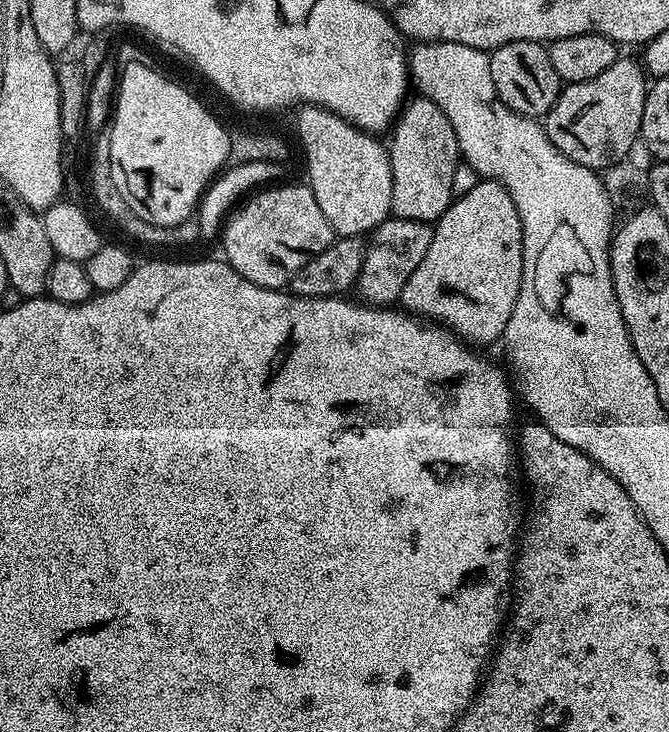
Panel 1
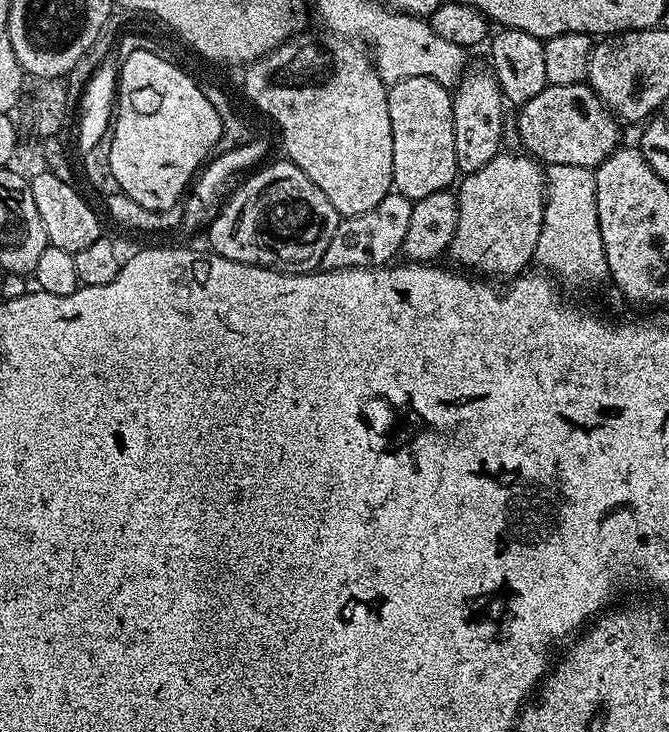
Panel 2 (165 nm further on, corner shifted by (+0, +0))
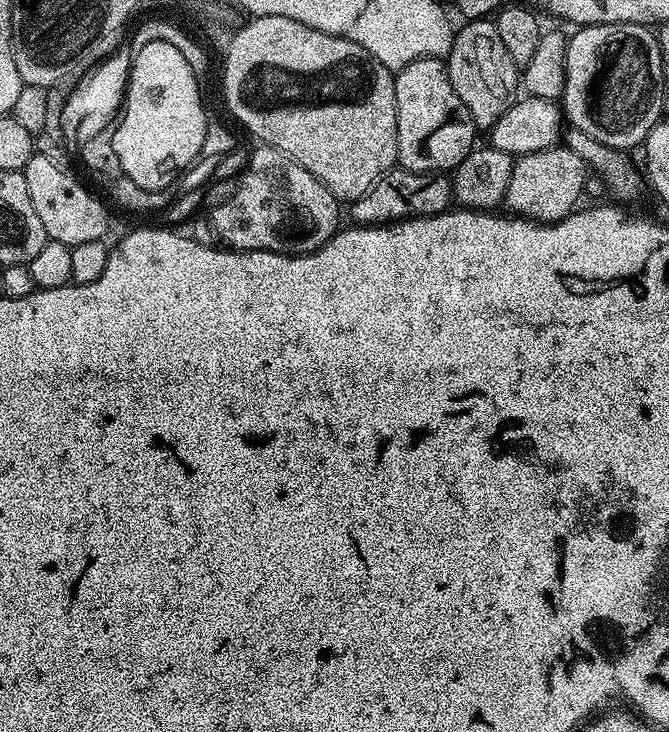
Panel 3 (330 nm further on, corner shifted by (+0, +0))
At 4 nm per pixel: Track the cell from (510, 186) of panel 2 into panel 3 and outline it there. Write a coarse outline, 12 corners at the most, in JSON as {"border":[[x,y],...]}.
{"border":[[557,146],[516,160],[504,204],[555,224],[577,211],[588,165]]}

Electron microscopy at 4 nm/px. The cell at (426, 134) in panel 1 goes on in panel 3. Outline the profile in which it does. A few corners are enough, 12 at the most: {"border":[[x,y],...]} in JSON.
{"border":[[445,61],[394,79],[396,159],[451,173],[478,129]]}

